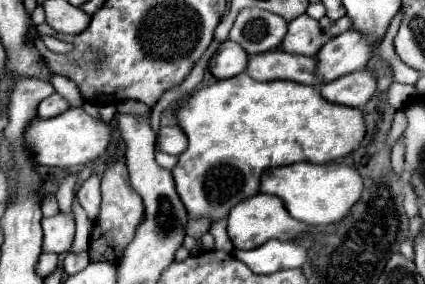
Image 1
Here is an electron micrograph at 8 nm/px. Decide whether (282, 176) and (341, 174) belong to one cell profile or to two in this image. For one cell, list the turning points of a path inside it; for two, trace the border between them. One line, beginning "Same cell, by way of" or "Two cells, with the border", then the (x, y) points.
Same cell, by way of (317, 186)

